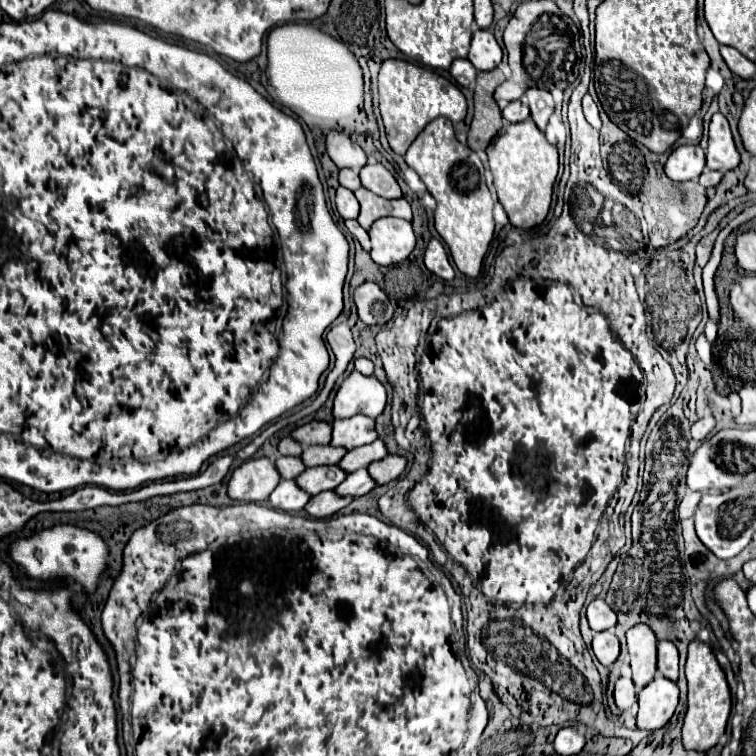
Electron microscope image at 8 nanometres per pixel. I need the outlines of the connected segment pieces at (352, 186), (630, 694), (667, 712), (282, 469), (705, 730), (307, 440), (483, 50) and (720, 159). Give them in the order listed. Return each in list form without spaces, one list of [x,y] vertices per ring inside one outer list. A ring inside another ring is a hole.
[[[341,168],[339,170],[339,184],[349,188],[349,190],[357,190],[361,186],[361,180],[359,180],[359,174],[351,168]]]
[[[621,676],[615,684],[615,702],[619,708],[627,708],[631,704],[635,704],[637,700],[637,692],[635,692],[635,684],[631,680],[631,676]]]
[[[657,674],[655,680],[641,688],[639,692],[639,714],[637,728],[659,730],[673,716],[679,702],[679,688],[669,678]]]
[[[279,456],[275,460],[275,468],[283,480],[293,480],[305,470],[305,466],[301,464],[301,458],[293,458],[293,456]]]
[[[697,638],[689,642],[685,676],[689,684],[689,696],[687,696],[687,714],[683,722],[683,746],[687,750],[705,752],[719,742],[719,736],[725,732],[727,718],[731,712],[731,690],[729,690],[725,672],[721,670],[715,658],[711,644],[701,642]]]
[[[313,420],[309,424],[303,424],[299,428],[295,428],[291,432],[291,436],[299,442],[299,444],[329,444],[331,442],[331,424],[329,422],[319,422]]]
[[[475,30],[469,50],[469,60],[477,70],[489,72],[501,64],[503,52],[491,30]]]
[[[717,112],[709,124],[709,146],[707,146],[707,168],[709,170],[733,170],[739,166],[739,152],[735,148],[727,118]]]

